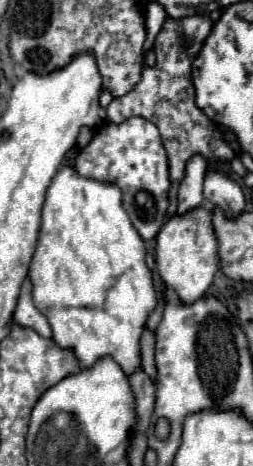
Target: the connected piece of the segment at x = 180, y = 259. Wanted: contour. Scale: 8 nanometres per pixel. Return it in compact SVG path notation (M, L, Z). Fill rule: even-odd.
M197 206L187 214L177 214L167 220L167 224L157 234L157 270L167 288L173 288L181 302L191 304L201 298L213 282L213 274L219 266L217 256L217 236L211 222L211 210Z

